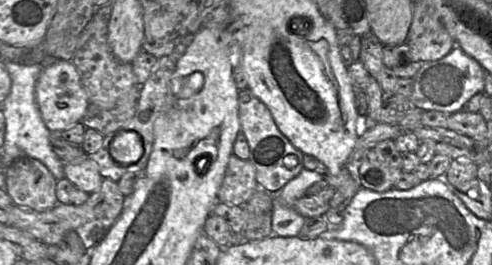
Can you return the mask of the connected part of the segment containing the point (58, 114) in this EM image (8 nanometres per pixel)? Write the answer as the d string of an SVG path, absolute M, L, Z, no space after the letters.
M58 60L46 67L38 78L35 88L40 115L52 133L61 133L82 121L90 104L81 76L72 61Z

